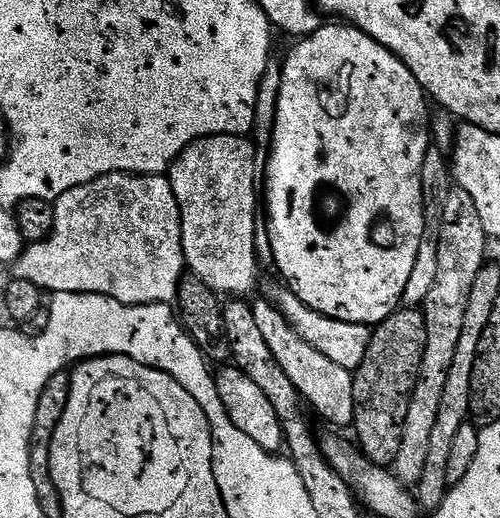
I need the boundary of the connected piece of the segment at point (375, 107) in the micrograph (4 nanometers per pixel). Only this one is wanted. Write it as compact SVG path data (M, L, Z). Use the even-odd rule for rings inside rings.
M344 22L329 23L317 32L298 39L294 43L297 45L290 50L289 57L283 60L281 67L282 86L271 139L273 153L269 156L269 169L266 172L264 169L263 172L263 204L264 207L265 204L269 207L269 248L273 251L273 260L277 263L282 278L289 282L288 291L294 292L308 308L339 322L376 326L397 311L404 301L407 282L411 282L411 270L415 270L419 246L427 235L421 171L424 156L431 147L431 104L415 74L411 74L411 70L407 70L407 66L403 66L403 62L395 58L395 54L379 46L379 42L375 42L358 28Z

